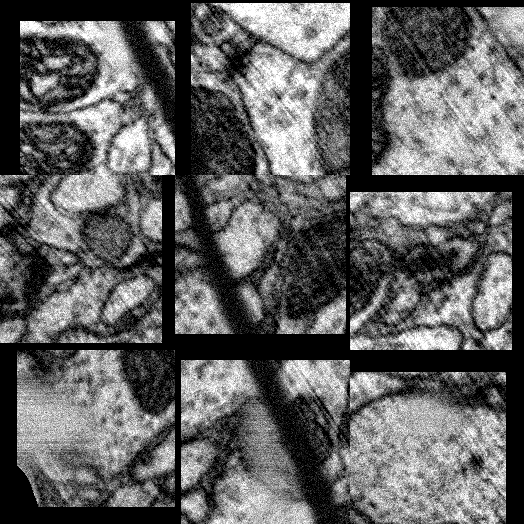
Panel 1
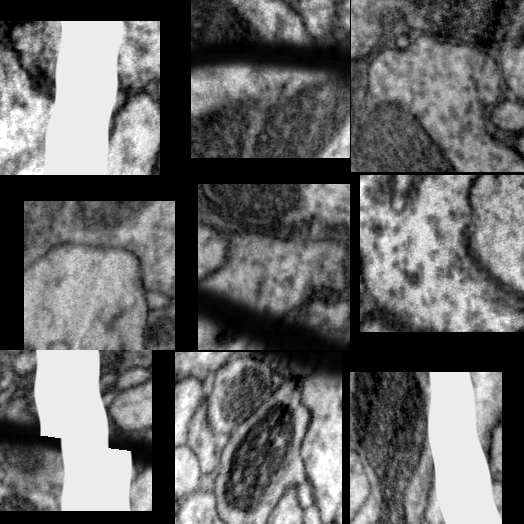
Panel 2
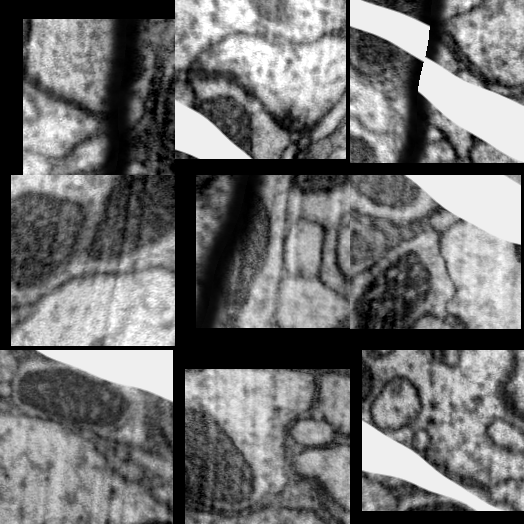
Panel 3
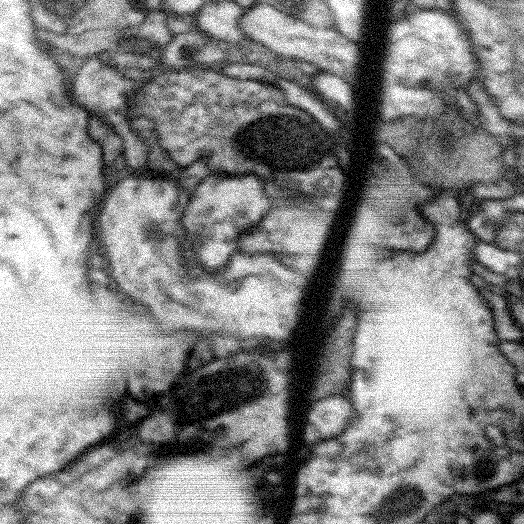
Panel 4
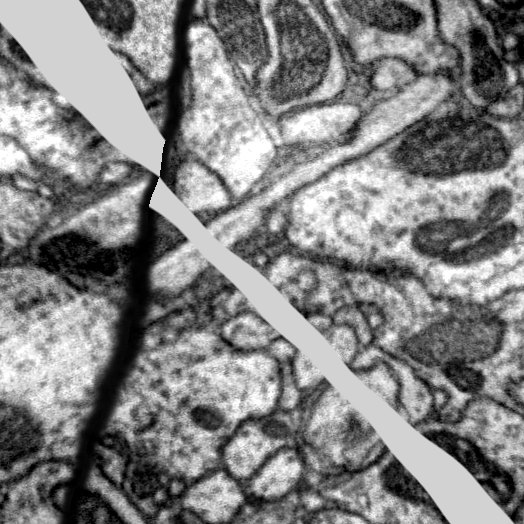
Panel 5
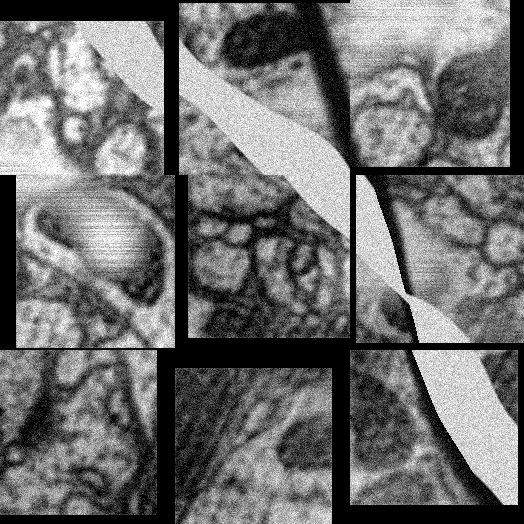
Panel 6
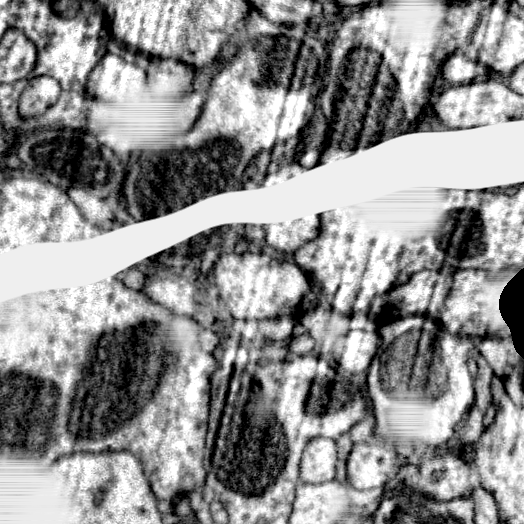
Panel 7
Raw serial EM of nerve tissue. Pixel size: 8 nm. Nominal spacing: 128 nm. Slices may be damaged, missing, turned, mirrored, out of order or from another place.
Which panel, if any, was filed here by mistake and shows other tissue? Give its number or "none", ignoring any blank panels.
4

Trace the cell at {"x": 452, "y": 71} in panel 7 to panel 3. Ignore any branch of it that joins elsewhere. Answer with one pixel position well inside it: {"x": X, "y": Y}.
{"x": 309, "y": 432}

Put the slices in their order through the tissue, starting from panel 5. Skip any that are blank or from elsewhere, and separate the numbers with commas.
5, 6, 1, 7, 3, 2

